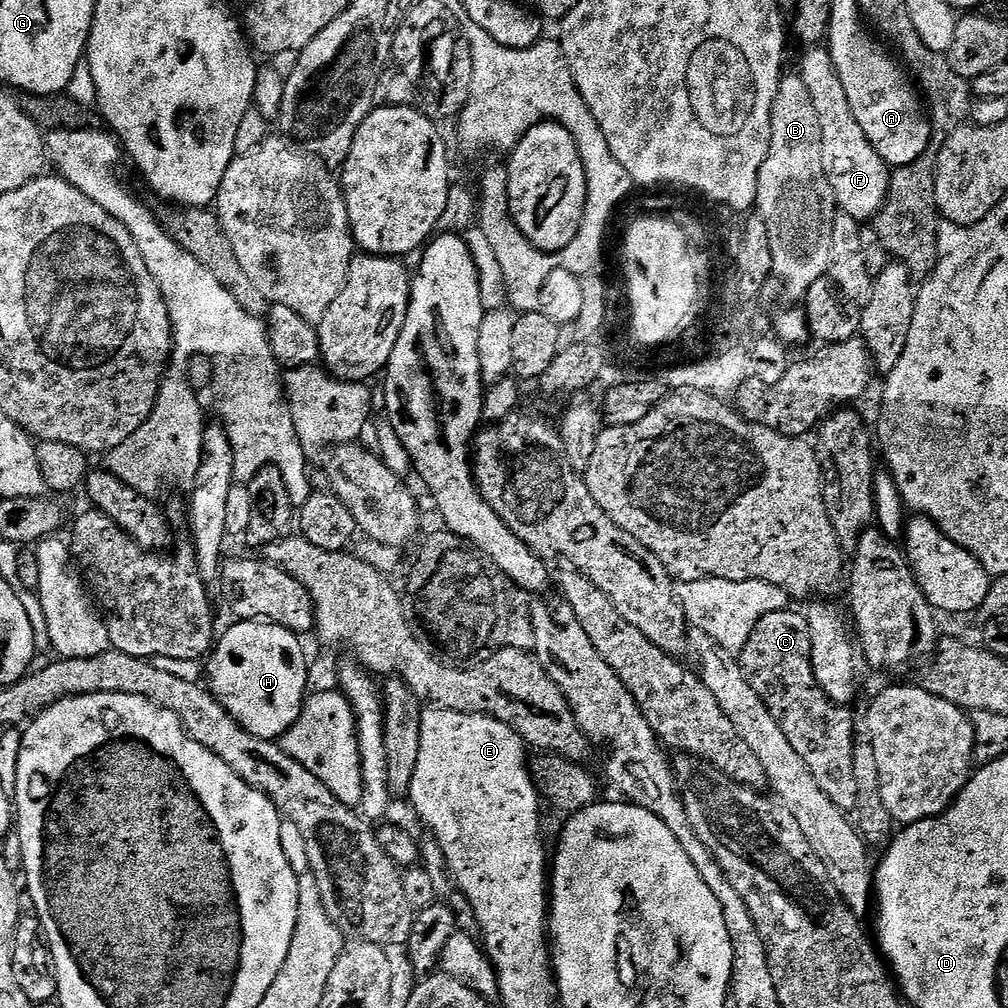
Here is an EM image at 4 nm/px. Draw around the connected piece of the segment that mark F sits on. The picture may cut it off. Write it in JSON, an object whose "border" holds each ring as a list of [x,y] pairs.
{"border":[[[837,78],[836,90],[809,92],[822,130],[821,156],[826,158],[828,173],[831,175],[830,183],[837,194],[839,211],[859,222],[865,222],[871,216],[872,219],[879,217],[888,197],[890,169],[874,150],[874,146],[870,146],[866,134],[862,134],[862,126],[858,126],[858,118],[854,118],[854,110],[850,110],[846,90],[842,90],[842,78]]]}

